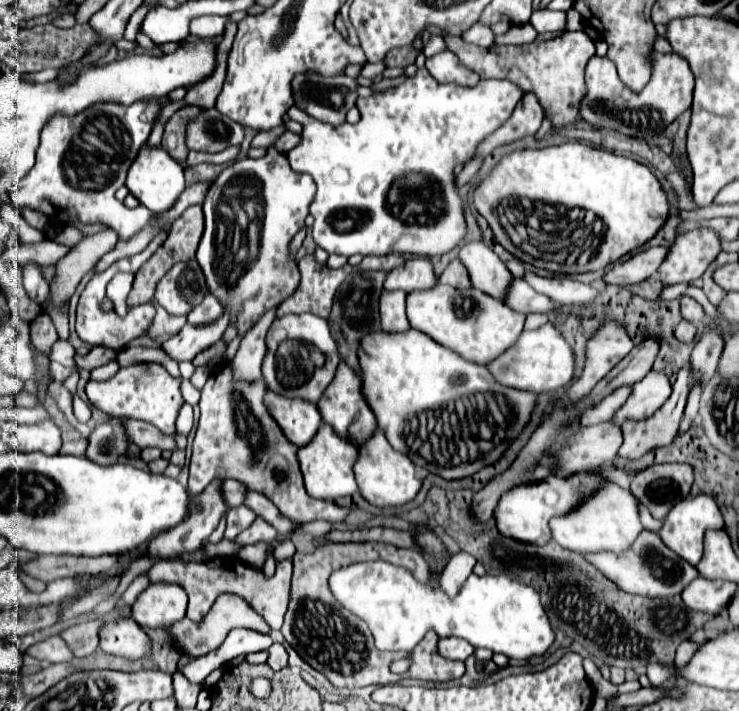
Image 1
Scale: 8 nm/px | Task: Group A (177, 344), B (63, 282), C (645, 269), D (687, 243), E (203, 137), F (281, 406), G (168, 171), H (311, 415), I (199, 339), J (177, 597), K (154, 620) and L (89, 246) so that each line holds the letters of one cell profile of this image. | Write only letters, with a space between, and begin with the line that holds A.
A I
B L
C
D
E
F H
G
J K

